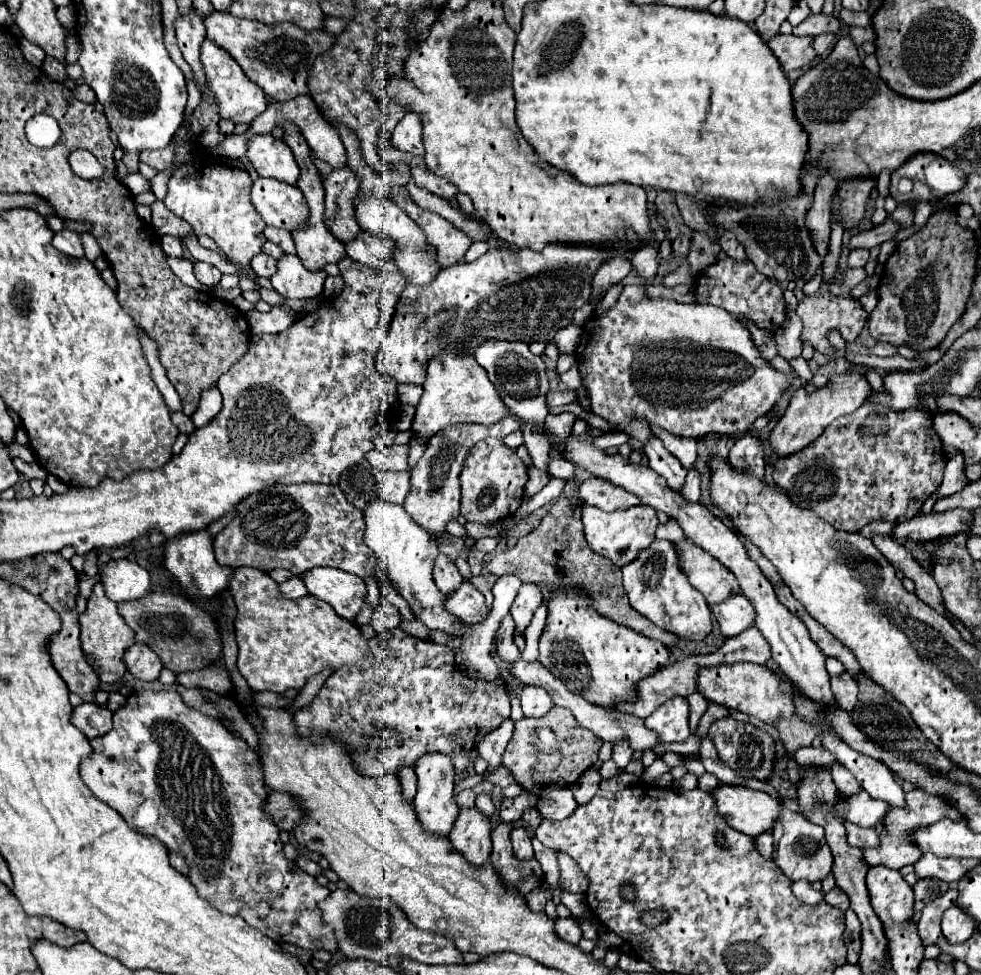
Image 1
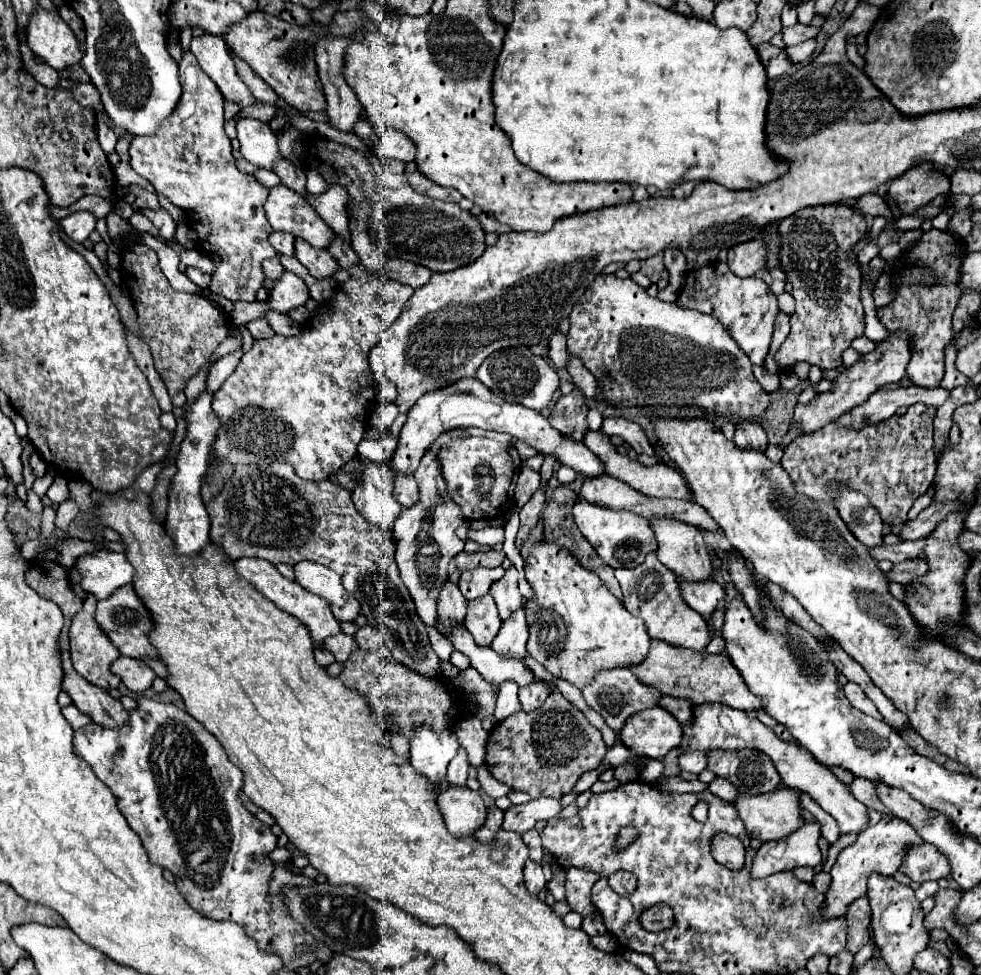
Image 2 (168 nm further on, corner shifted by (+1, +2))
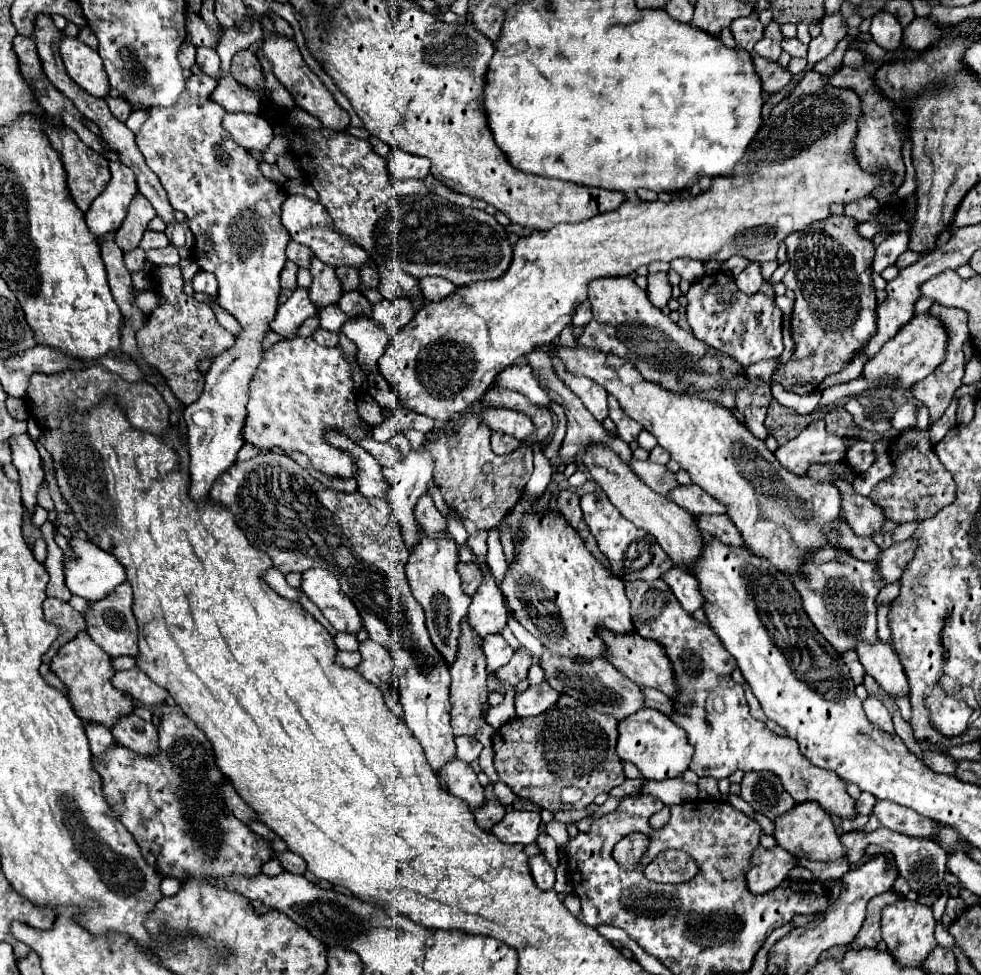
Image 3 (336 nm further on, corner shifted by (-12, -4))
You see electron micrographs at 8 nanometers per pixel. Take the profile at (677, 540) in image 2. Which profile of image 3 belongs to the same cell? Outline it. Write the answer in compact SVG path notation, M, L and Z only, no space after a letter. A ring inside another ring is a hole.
M590 442L584 448L584 452L586 452L582 458L584 468L590 472L594 482L604 490L608 500L620 510L620 514L626 520L630 520L632 524L636 524L638 528L652 534L658 540L658 544L662 546L662 550L672 558L674 564L682 564L688 568L698 558L700 548L702 548L702 534L696 528L690 512L680 508L678 504L670 502L668 498L660 498L654 490L648 490L648 486L644 486L640 482L640 478L636 478L636 474L632 474L628 464L622 462L620 456L614 450L610 450L608 446Z

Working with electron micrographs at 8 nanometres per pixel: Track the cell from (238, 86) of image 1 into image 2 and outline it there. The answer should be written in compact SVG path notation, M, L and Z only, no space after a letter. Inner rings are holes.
M197 36L191 40L189 50L197 56L199 66L217 84L227 102L239 104L241 108L253 106L257 102L247 84L239 78L235 60L221 36Z

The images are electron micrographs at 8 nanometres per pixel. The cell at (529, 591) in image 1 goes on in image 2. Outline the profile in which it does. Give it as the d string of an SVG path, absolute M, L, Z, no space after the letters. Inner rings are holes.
M525 606L517 608L499 628L499 634L495 636L493 644L495 650L507 652L507 656L525 656L525 644L527 644L527 632L529 622L525 616Z

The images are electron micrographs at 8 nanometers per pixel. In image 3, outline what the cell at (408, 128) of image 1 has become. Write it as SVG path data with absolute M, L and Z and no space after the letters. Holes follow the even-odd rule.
M392 150L387 156L388 172L392 182L402 180L424 180L430 174L428 158L416 158L402 150Z

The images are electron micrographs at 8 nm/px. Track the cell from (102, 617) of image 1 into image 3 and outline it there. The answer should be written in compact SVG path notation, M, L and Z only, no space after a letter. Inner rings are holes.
M80 632L72 642L64 644L58 650L58 654L50 662L50 670L62 680L76 714L84 722L98 722L106 728L112 728L118 722L118 718L132 714L132 708L134 708L132 696L128 696L122 690L116 690L110 684L110 678L114 676L114 670L110 666L110 656L104 654L104 650L100 650L88 638L86 632Z

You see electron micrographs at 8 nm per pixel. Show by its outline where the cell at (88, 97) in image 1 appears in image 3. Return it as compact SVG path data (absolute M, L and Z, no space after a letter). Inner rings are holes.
M108 96L108 98L106 98L106 104L108 104L108 108L112 110L112 114L114 114L120 122L126 122L126 120L128 120L128 116L130 116L130 112L132 112L132 106L130 106L128 102L124 102L122 98L112 98L112 96Z

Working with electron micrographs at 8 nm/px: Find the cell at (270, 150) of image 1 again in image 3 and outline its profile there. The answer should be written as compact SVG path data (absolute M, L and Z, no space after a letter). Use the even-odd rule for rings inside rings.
M226 112L222 122L234 142L250 152L264 152L274 138L272 128L262 114Z

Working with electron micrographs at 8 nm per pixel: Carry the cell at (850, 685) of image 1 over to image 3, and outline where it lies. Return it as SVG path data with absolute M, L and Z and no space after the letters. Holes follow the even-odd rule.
M868 696L868 698L864 700L864 712L866 712L868 720L870 720L872 724L876 724L878 728L882 728L882 730L888 732L888 734L894 732L892 716L890 716L890 712L886 710L886 706L884 706L880 700Z

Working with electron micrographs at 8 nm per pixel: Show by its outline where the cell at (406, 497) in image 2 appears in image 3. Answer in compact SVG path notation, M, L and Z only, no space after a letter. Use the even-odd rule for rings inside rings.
M424 494L424 498L420 498L420 502L416 504L414 510L418 522L424 528L424 534L432 540L440 540L446 534L446 518L436 510L430 494Z

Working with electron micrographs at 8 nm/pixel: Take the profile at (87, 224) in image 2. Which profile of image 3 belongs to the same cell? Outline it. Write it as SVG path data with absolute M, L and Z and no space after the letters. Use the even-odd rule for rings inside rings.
M110 162L110 182L86 212L86 224L94 236L118 230L126 218L128 204L138 192L134 172L122 162Z

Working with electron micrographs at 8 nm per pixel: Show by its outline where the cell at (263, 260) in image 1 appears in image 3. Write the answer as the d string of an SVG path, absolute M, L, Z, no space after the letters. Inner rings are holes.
M288 260L280 274L280 284L284 290L296 290L296 272L298 272L298 266Z

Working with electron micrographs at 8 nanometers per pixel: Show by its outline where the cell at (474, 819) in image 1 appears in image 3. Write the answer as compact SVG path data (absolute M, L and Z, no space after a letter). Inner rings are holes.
M452 758L448 764L444 764L436 772L448 786L448 792L466 800L470 810L476 810L476 806L482 806L484 802L484 788L480 786L476 774L472 768L458 758Z

